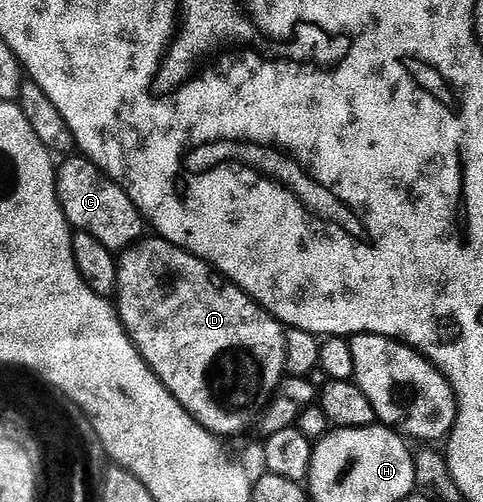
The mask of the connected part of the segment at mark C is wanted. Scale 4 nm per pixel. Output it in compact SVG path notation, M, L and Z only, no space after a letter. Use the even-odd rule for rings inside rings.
M68 156L63 160L56 171L56 195L73 231L90 232L94 240L106 244L113 252L123 252L145 237L146 223L140 209L113 178L102 173L89 158Z

